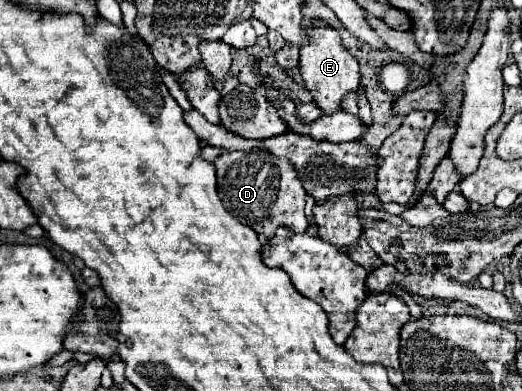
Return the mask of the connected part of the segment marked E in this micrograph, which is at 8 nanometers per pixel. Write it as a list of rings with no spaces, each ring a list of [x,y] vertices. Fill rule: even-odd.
[[[315,22],[309,28],[309,44],[305,44],[299,54],[301,54],[299,72],[303,76],[305,88],[313,96],[313,102],[319,106],[323,114],[341,110],[341,100],[347,94],[359,90],[361,74],[359,74],[359,62],[349,54],[349,50],[343,48],[339,34],[333,28]]]

